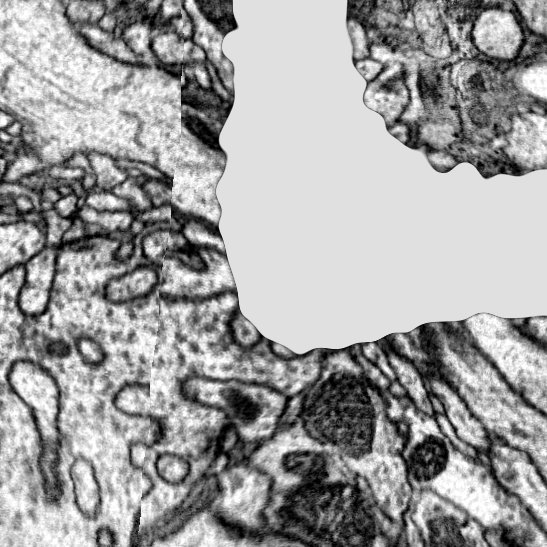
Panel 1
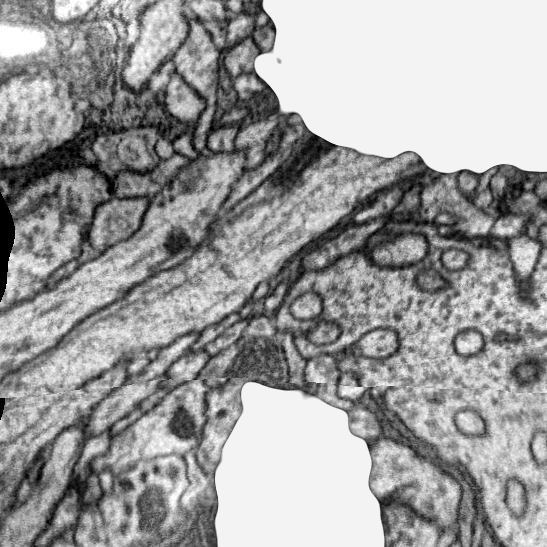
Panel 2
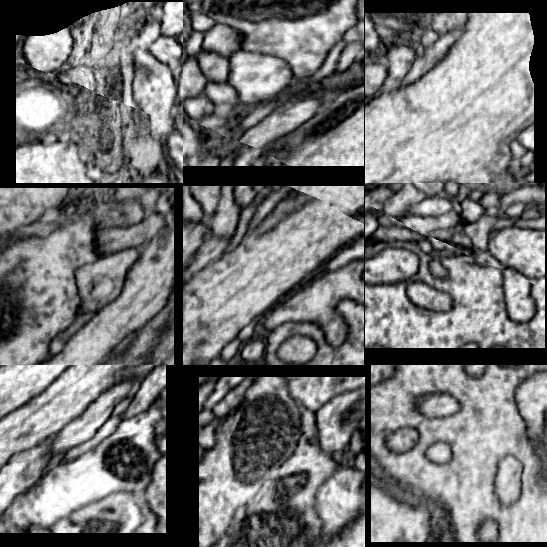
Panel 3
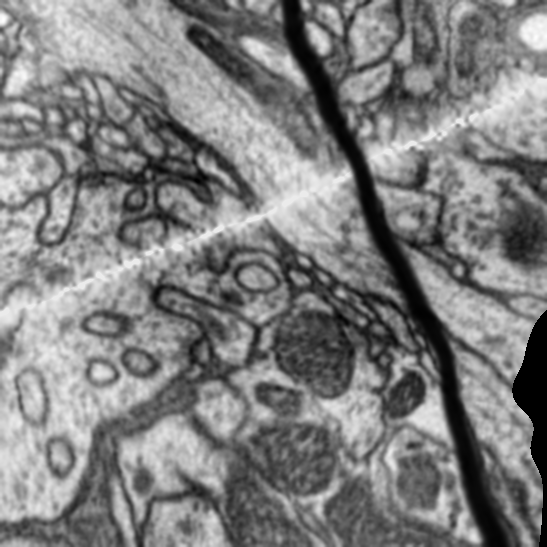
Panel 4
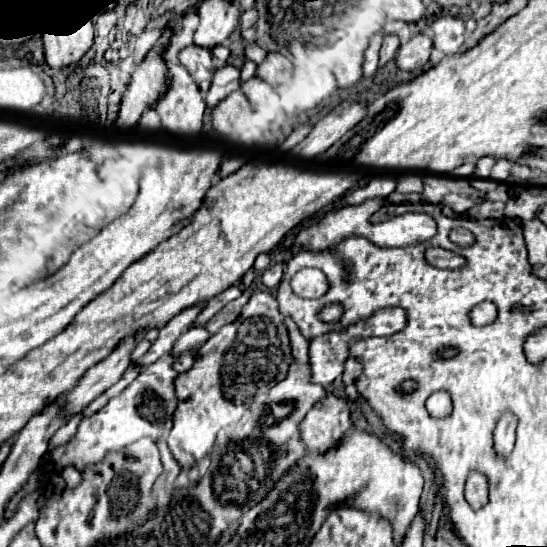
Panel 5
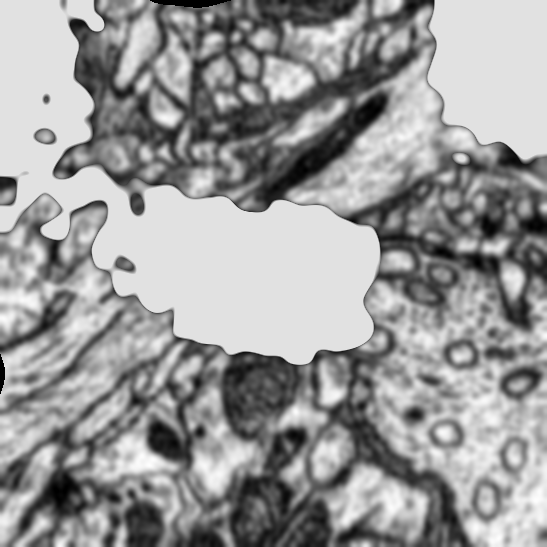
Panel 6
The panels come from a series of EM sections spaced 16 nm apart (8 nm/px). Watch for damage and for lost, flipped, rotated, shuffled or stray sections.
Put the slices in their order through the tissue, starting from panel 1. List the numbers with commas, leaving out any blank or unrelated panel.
1, 3, 4, 5, 6, 2

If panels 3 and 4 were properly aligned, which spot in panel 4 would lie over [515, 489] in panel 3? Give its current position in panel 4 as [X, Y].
[26, 407]

